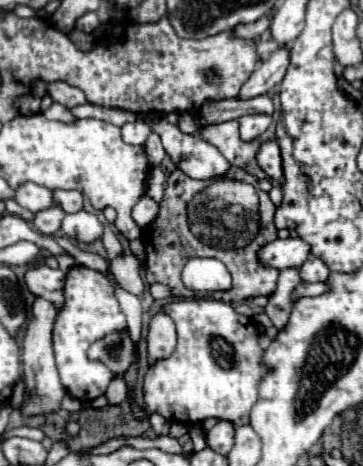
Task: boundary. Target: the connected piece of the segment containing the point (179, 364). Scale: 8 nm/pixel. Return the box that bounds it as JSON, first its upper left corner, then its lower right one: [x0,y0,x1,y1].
[145,300,261,426]

